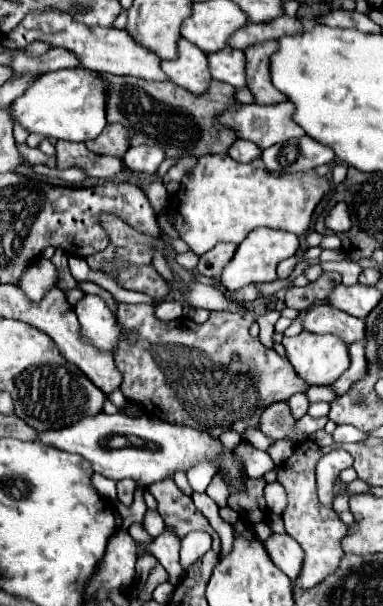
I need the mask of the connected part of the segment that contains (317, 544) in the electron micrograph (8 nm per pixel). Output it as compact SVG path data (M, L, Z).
M302 440L302 444L296 444L294 454L286 462L282 462L280 468L278 468L278 482L288 492L288 506L282 512L282 518L284 518L284 524L286 524L286 532L304 550L302 570L300 570L296 582L294 582L294 588L312 588L312 586L320 584L328 574L332 574L338 568L338 562L344 556L344 552L340 548L340 540L344 538L348 526L340 522L338 514L330 506L324 506L318 500L316 478L314 478L314 466L316 466L316 462L320 460L320 456L328 454L330 450L332 450L330 446L320 448L312 440L308 440L308 442Z

